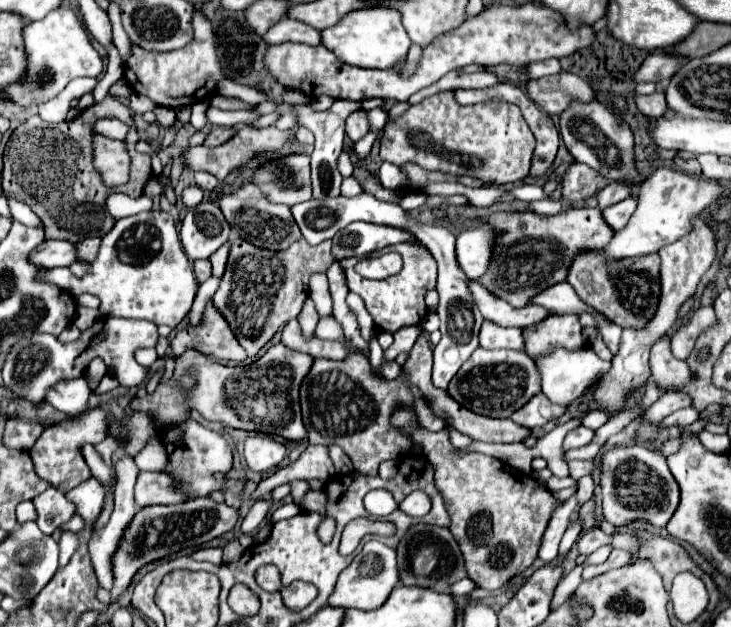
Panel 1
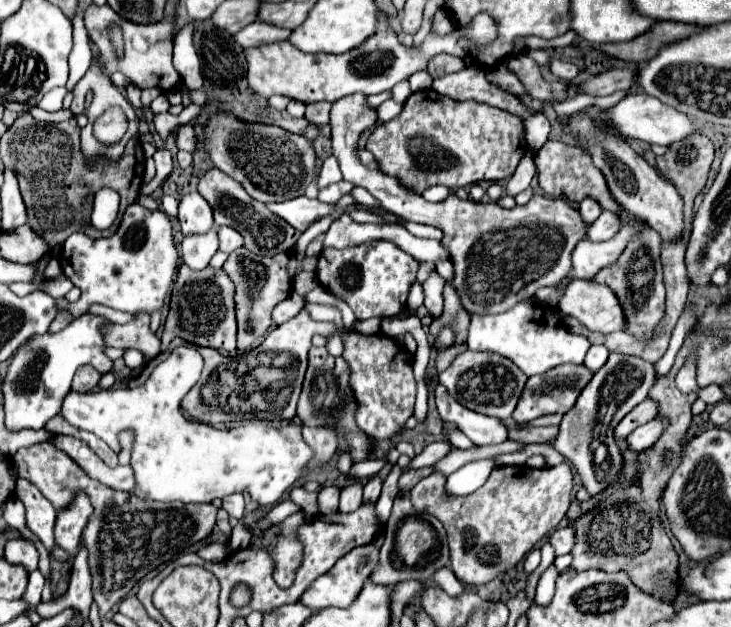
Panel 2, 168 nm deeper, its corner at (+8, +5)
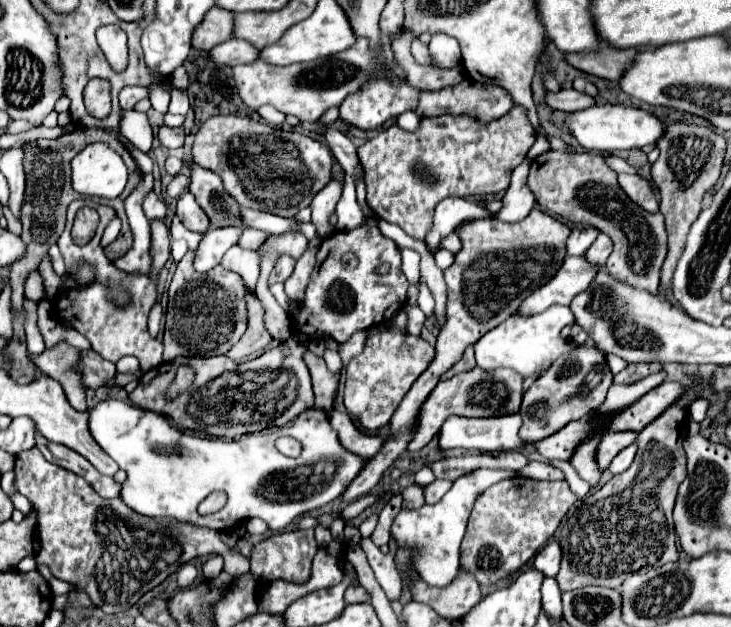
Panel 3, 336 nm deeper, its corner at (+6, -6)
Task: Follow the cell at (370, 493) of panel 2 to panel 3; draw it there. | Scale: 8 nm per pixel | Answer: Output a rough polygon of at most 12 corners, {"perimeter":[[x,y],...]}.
{"perimeter":[[372,512],[362,520],[360,534],[362,538],[374,532],[378,514]]}

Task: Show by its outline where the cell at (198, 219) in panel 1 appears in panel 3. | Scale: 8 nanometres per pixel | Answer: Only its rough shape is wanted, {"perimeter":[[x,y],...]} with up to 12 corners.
{"perimeter":[[190,192],[178,198],[176,216],[198,234],[208,232],[210,220]]}

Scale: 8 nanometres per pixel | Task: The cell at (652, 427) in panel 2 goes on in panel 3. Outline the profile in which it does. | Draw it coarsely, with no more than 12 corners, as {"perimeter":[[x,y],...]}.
{"perimeter":[[630,444],[612,460],[610,472],[628,470],[638,444]]}

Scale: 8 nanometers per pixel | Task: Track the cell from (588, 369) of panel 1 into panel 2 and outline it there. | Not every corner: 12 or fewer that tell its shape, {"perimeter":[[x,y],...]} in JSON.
{"perimeter":[[520,301],[472,315],[468,347],[538,375],[584,363],[590,341],[558,309]]}

